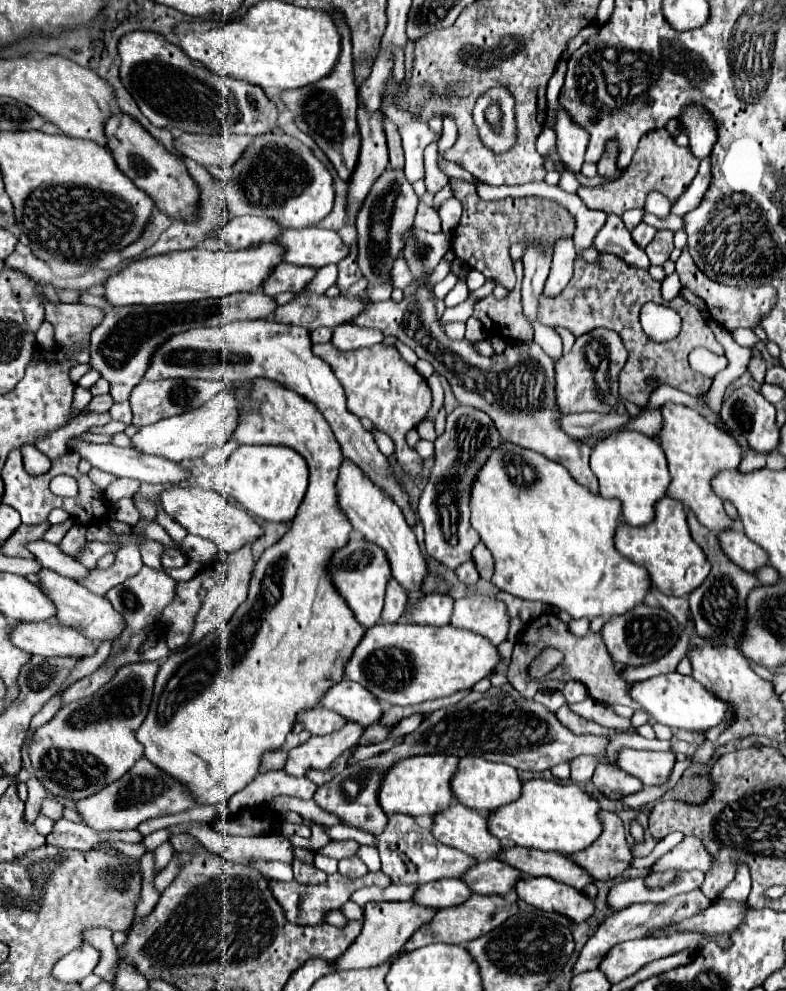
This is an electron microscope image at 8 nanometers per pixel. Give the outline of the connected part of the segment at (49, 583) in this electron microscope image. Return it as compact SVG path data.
M42 567L36 575L38 575L38 587L42 589L44 595L48 595L48 599L52 599L52 603L56 607L54 619L58 623L74 627L82 635L88 635L88 639L92 639L92 641L104 641L104 639L114 641L114 639L118 639L118 635L124 629L124 619L118 611L114 611L114 607L110 605L110 601L106 597L100 597L100 595L88 591L76 579L62 577L56 571L46 569L46 567Z

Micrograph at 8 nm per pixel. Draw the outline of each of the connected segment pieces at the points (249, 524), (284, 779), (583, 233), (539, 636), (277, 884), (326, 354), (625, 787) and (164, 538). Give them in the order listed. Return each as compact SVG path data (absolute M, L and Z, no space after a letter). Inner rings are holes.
M172 485L160 493L160 503L162 503L162 509L176 523L180 523L188 533L206 537L224 551L240 549L244 543L252 543L256 537L262 535L262 527L248 515L248 511L230 505L212 489Z
M268 771L268 773L260 773L256 779L252 779L252 783L248 783L248 787L238 791L230 799L228 811L236 815L248 807L266 807L276 795L312 799L314 791L316 791L316 783L312 783L306 777L294 779L284 771Z
M558 189L554 195L556 195L554 201L560 203L560 205L564 205L572 213L572 217L576 219L576 231L574 231L576 251L584 249L584 247L590 247L592 239L596 237L596 233L606 223L606 213L584 207L584 203L582 203L582 199L578 195L566 193L562 189Z
M548 615L546 621L536 621L534 623L538 629L536 633L532 635L532 629L528 625L528 631L524 635L524 639L520 639L520 643L514 647L514 653L512 653L512 663L508 667L508 681L512 681L512 685L518 689L518 691L528 691L528 697L532 699L538 691L562 691L562 687L576 679L576 681L582 681L590 693L590 697L594 697L596 701L604 703L604 705L628 705L632 709L638 709L638 705L628 697L628 685L624 679L618 677L618 667L616 663L610 659L608 651L606 651L606 645L600 637L600 633L588 633L584 637L578 637L574 633L570 633L570 627L568 623L560 621L558 617L554 615ZM544 647L556 647L564 653L564 661L560 667L556 667L548 677L540 677L540 679L530 679L526 675L526 667L528 663L544 649Z
M340 873L328 875L328 879L324 883L318 883L318 885L300 885L296 881L284 883L284 881L274 881L274 879L270 879L268 885L272 887L272 895L280 903L280 907L284 911L284 917L290 923L296 923L296 925L316 925L316 923L320 923L326 909L340 909L350 899L350 895L356 891L356 881L352 881L348 877L342 877Z
M316 343L312 345L312 351L332 367L334 375L342 383L348 411L358 417L368 417L378 431L392 437L398 465L406 473L418 475L422 469L422 457L416 453L416 449L406 445L406 433L416 427L432 407L432 393L426 379L402 359L394 345L378 343L372 347L340 351L332 343Z
M606 763L596 765L592 783L608 799L620 799L624 795L638 793L642 789L642 783L636 777L624 773L616 765L606 765Z
M154 519L154 521L148 521L148 525L146 525L146 529L144 529L144 535L146 535L148 539L162 541L166 547L176 547L176 545L174 545L174 541L168 537L168 533L164 531L164 527L162 527L162 525L158 525L158 521L156 521L156 519Z

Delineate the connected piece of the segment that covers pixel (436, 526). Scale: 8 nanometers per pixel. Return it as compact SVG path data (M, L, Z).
M460 405L446 417L446 429L440 437L436 437L434 443L436 443L434 469L420 497L418 519L422 521L426 531L426 549L430 557L434 557L440 565L448 569L456 569L470 559L476 543L480 543L480 537L470 527L468 521L470 485L478 469L488 459L488 455L500 445L500 433L484 411Z

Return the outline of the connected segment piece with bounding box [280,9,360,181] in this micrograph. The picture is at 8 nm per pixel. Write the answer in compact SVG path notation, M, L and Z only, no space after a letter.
M340 9L326 11L340 31L340 59L336 61L336 71L328 75L328 79L320 79L320 83L310 83L308 87L298 87L292 91L282 91L280 99L288 111L294 113L296 127L310 135L316 145L326 153L330 163L334 165L340 179L348 181L350 173L356 167L358 151L360 151L360 131L356 123L356 83L354 83L354 65L352 65L352 31L346 23L346 17Z

